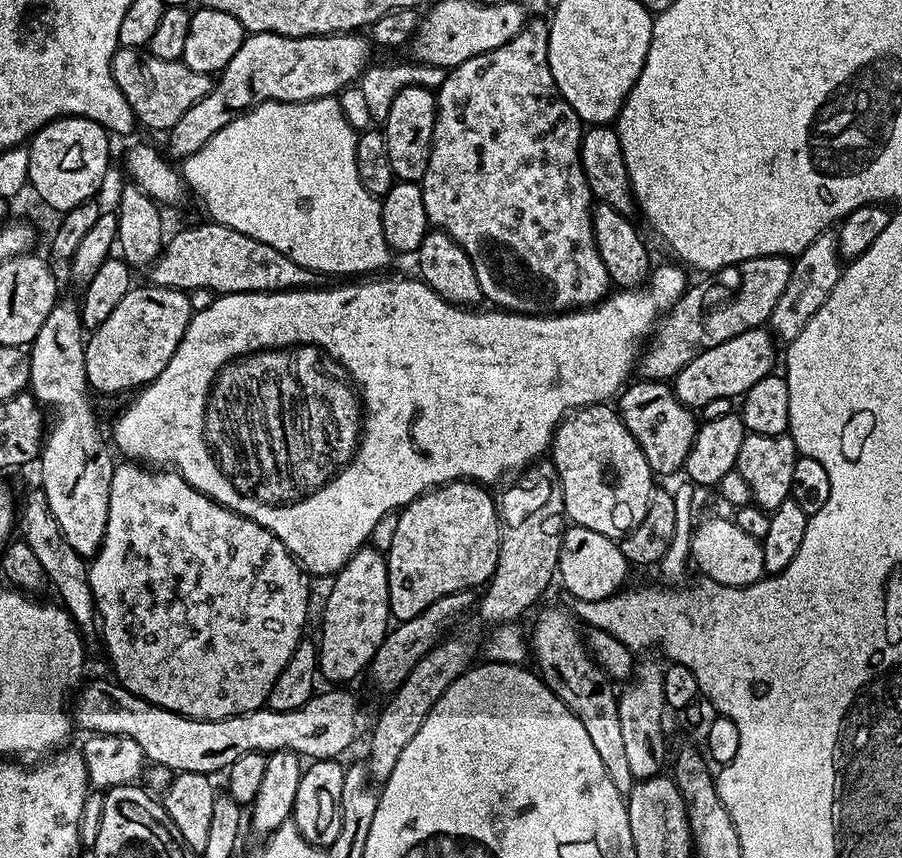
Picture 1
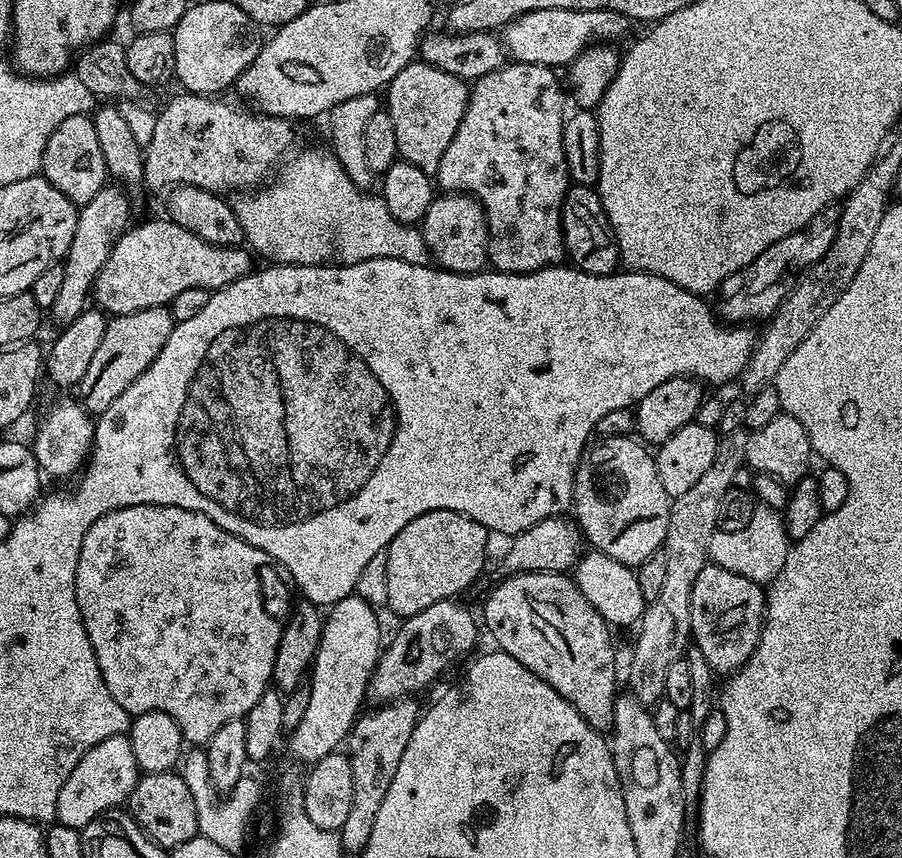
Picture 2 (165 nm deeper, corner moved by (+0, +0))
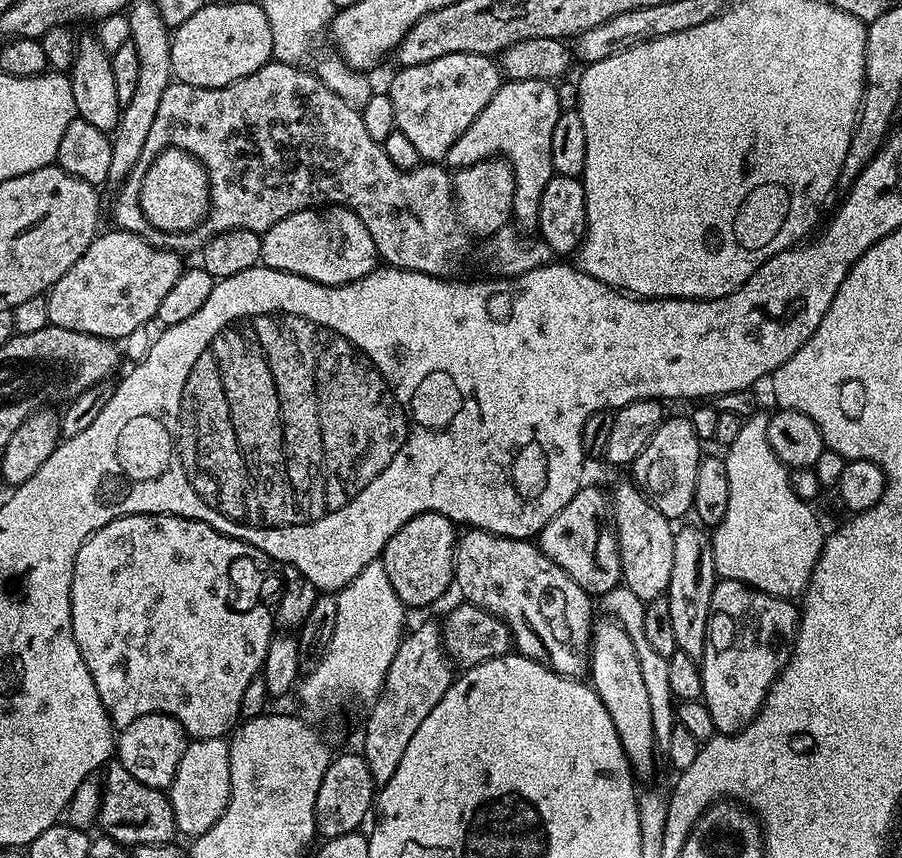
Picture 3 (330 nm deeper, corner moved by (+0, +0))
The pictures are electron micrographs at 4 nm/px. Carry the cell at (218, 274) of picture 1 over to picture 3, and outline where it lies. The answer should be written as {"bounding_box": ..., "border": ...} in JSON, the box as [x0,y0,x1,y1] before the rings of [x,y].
{"bounding_box":[48,231,181,342],"border":[[[101,231],[94,237],[82,258],[48,289],[51,327],[120,342],[123,336],[132,336],[143,324],[156,320],[158,305],[180,277],[181,253],[166,247],[155,248],[138,234],[111,231]]]}

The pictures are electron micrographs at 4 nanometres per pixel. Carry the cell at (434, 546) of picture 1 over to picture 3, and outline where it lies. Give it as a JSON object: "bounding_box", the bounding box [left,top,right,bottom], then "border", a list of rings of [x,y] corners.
{"bounding_box":[382,512,458,609],"border":[[[427,512],[410,518],[410,522],[406,522],[406,526],[402,526],[398,530],[398,534],[394,534],[394,538],[390,538],[390,542],[386,542],[382,557],[384,569],[386,574],[390,574],[390,586],[394,586],[394,594],[398,594],[398,598],[409,609],[424,608],[427,604],[442,599],[447,594],[448,587],[450,589],[453,587],[457,539],[458,528],[450,518],[437,512]]]}

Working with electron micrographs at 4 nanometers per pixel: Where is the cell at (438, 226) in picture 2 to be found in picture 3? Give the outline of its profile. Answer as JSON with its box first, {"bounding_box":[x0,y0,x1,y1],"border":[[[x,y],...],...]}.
{"bounding_box":[451,158,516,238],"border":[[[493,158],[474,162],[474,166],[455,169],[451,177],[452,196],[456,200],[456,217],[460,219],[465,232],[473,237],[485,238],[494,234],[500,227],[510,224],[516,183],[512,167],[509,166],[507,160]]]}

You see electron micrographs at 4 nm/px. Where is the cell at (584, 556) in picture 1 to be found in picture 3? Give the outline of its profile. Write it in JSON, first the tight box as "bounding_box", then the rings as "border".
{"bounding_box":[698,579,800,736],"border":[[[717,579],[706,622],[707,648],[698,661],[704,687],[702,702],[714,718],[717,733],[733,736],[756,719],[768,687],[788,665],[799,625],[800,613],[791,599],[771,596],[737,580]]]}

